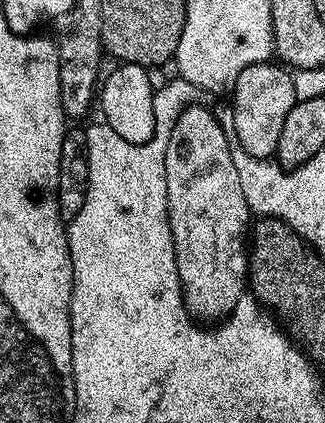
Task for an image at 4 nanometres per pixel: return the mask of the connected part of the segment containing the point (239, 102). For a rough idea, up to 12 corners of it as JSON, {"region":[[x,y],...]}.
{"region":[[284,66],[243,69],[233,135],[253,159],[276,154],[296,103]]}

